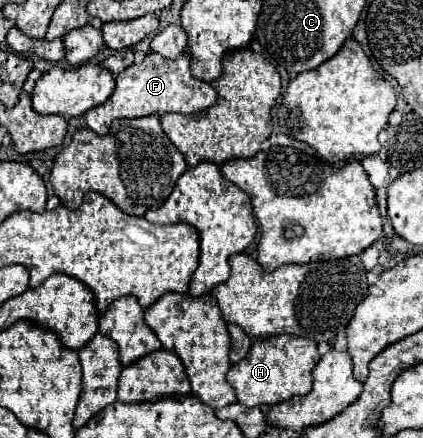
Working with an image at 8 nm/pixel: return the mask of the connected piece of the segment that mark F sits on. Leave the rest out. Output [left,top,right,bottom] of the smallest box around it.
[84,53,218,135]

